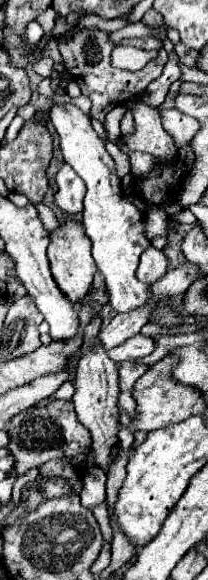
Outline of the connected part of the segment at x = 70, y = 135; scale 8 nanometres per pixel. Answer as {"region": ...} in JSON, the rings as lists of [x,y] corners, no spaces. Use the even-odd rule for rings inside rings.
{"region":[[[52,102],[48,116],[60,136],[60,148],[66,164],[70,164],[88,186],[84,198],[82,224],[86,236],[92,240],[92,256],[104,278],[106,292],[110,296],[110,306],[114,312],[130,312],[148,302],[150,298],[148,284],[142,284],[136,278],[140,254],[150,248],[150,240],[146,238],[146,214],[124,196],[122,180],[116,174],[116,164],[104,148],[100,136],[94,132],[90,118],[70,102]]]}

